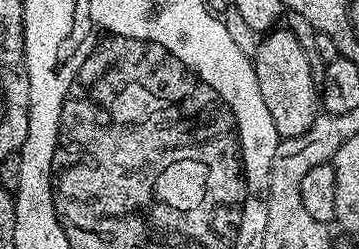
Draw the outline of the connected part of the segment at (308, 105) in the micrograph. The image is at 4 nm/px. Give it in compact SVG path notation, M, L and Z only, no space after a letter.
M274 28L269 31L259 41L258 51L252 55L256 80L260 84L260 96L264 96L264 105L268 107L268 112L272 116L272 124L276 124L276 132L279 139L300 136L312 128L312 124L320 113L320 86L313 82L311 69L308 68L307 57L300 48L300 43L296 40L288 28Z

